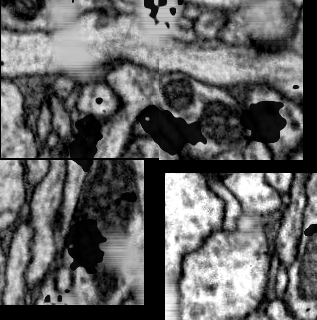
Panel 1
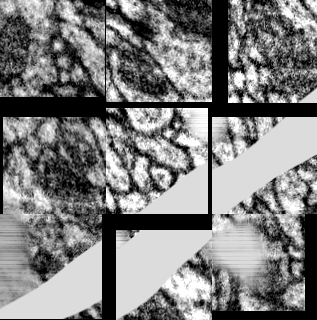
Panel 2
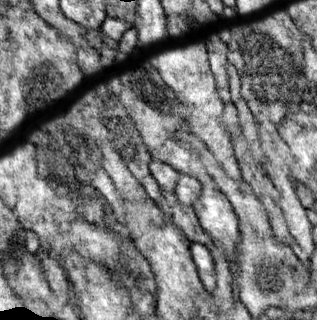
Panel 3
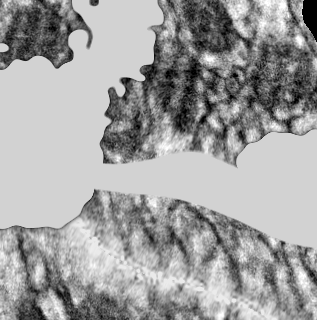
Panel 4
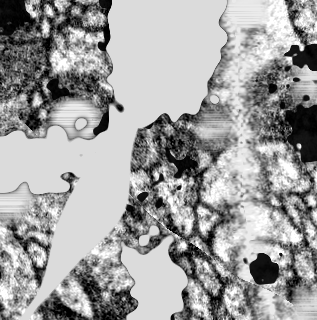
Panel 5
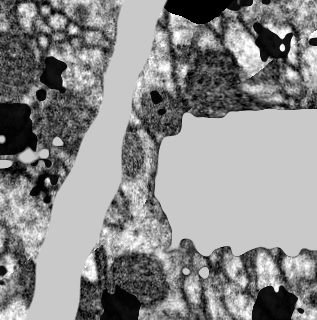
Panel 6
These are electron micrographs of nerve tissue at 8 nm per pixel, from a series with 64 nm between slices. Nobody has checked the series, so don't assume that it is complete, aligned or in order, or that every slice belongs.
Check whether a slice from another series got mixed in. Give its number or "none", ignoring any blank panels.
1

